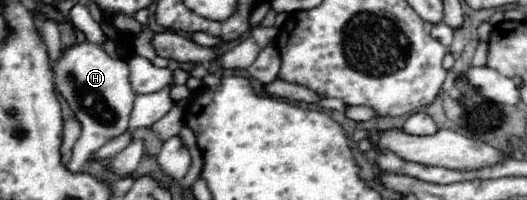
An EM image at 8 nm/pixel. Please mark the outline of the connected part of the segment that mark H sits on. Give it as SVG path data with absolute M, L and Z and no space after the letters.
M85 40L65 48L59 60L53 62L53 82L55 90L67 100L75 118L83 126L83 132L73 146L73 158L67 164L67 170L77 174L83 172L91 152L99 150L105 142L127 130L129 114L135 100L135 92L129 82L129 66L125 60L111 58L101 48L101 44Z

